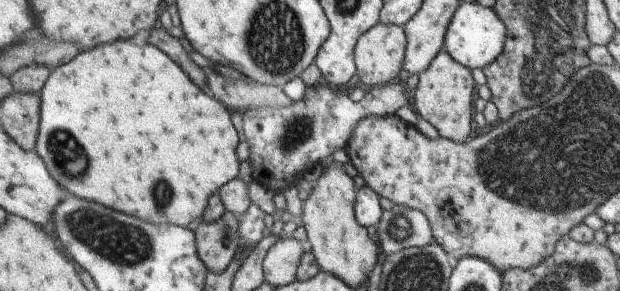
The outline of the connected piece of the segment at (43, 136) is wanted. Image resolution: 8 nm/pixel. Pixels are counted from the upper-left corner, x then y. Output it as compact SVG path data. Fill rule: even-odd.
M116 40L94 49L80 50L74 59L52 70L50 77L40 93L42 98L41 123L37 139L36 153L47 163L47 168L52 167L52 177L60 179L68 191L72 191L78 197L104 203L106 207L138 215L142 219L148 219L155 224L170 224L178 227L188 227L192 221L202 218L210 198L218 194L220 189L240 175L240 157L238 157L238 131L232 121L232 111L219 99L216 99L209 91L205 91L184 71L180 64L152 44L136 45L128 40Z

